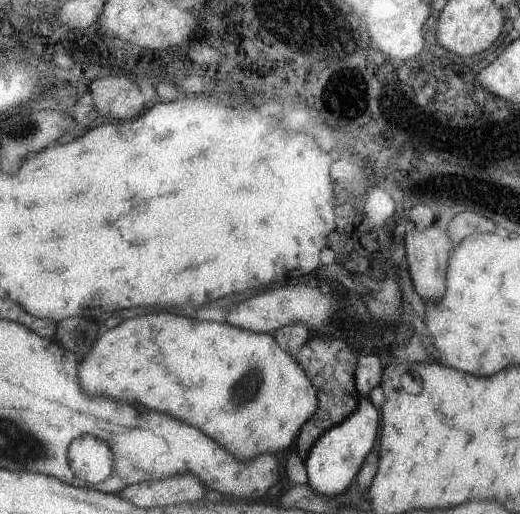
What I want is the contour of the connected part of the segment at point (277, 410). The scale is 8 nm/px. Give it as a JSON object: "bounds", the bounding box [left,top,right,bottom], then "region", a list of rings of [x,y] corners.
{"bounds":[82,312,317,460],"region":[[[154,312],[154,314],[142,314],[136,318],[122,320],[122,324],[114,326],[112,330],[106,330],[100,334],[92,348],[84,354],[82,358],[82,388],[90,392],[90,396],[108,396],[114,400],[122,400],[128,404],[142,404],[144,408],[154,408],[158,412],[164,412],[168,416],[174,416],[176,420],[182,420],[184,424],[194,424],[196,428],[202,428],[208,436],[214,436],[222,448],[230,448],[238,460],[250,460],[252,456],[266,454],[266,452],[280,452],[294,445],[296,432],[308,422],[310,416],[317,410],[317,390],[308,378],[304,369],[294,356],[284,352],[271,333],[253,333],[242,328],[234,328],[228,324],[216,324],[216,322],[198,322],[194,318],[184,318],[184,316],[174,316],[170,312]]]}

